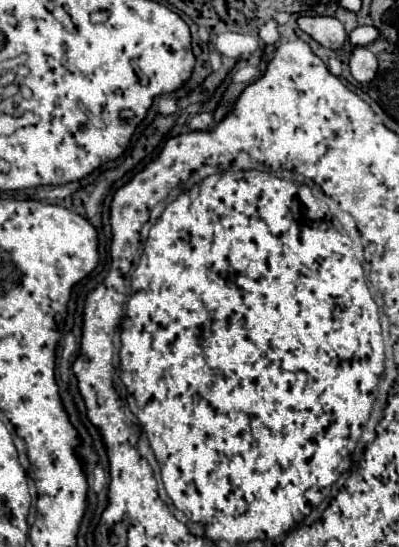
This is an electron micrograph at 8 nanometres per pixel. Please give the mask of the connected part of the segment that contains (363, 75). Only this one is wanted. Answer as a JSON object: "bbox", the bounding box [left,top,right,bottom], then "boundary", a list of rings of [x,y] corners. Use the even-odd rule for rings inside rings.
{"bbox":[349,47,377,83],"boundary":[[[357,47],[351,55],[349,67],[351,67],[351,75],[359,83],[371,83],[375,79],[375,73],[377,73],[377,59],[369,49]]]}

